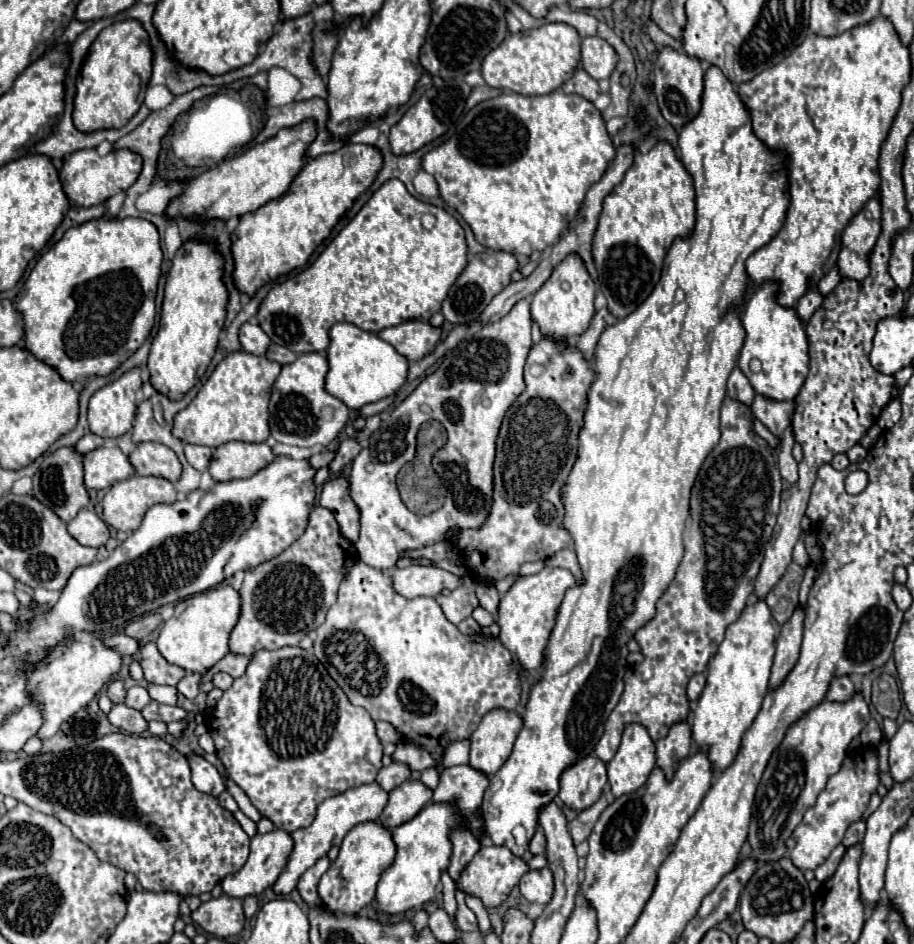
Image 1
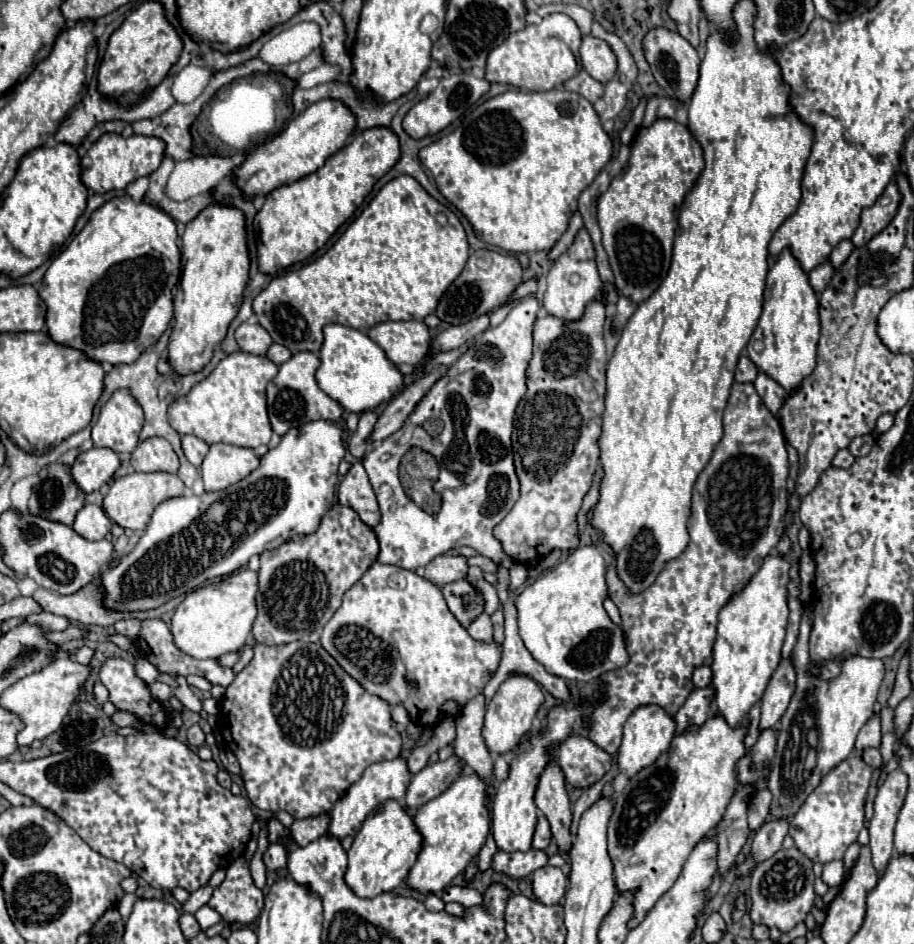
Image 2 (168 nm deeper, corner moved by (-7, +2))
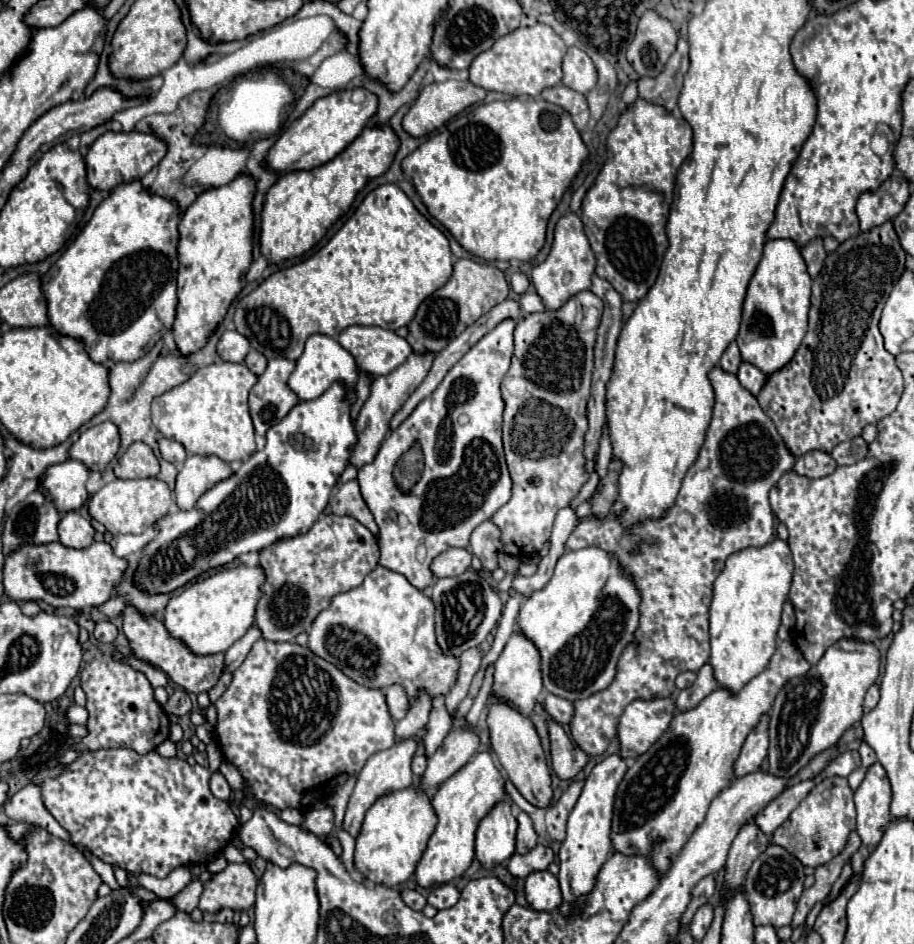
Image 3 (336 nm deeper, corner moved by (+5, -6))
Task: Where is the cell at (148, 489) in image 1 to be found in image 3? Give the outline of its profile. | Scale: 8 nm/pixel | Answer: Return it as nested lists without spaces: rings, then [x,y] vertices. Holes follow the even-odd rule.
[[[141,478],[141,480],[113,480],[105,484],[99,492],[95,492],[89,500],[89,514],[93,520],[101,522],[107,532],[117,534],[143,534],[145,528],[163,518],[173,504],[171,490],[165,482],[157,478]]]

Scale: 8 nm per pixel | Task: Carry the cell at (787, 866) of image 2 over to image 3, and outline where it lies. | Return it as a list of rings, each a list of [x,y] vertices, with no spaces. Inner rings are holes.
[[[771,842],[767,850],[751,864],[745,876],[745,890],[751,902],[755,926],[771,924],[775,928],[781,928],[781,926],[791,924],[791,918],[797,908],[797,900],[803,892],[803,880],[805,880],[803,864],[793,854],[789,854],[783,846]]]

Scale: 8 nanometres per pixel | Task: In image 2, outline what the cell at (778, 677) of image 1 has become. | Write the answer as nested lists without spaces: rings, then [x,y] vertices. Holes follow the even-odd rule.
[[[791,656],[783,658],[763,694],[763,700],[761,700],[761,724],[759,724],[759,730],[765,730],[765,728],[773,728],[783,712],[787,710],[789,706],[789,700],[795,692],[795,666],[791,662]]]

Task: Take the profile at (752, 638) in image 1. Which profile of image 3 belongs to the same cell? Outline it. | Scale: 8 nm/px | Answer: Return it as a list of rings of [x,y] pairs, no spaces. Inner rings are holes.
[[[771,540],[759,548],[743,548],[725,560],[725,568],[715,580],[713,602],[711,602],[711,658],[709,664],[715,670],[719,686],[733,692],[741,690],[751,678],[765,670],[775,648],[777,648],[777,628],[781,624],[781,610],[787,600],[793,578],[793,558],[789,544],[785,540]]]

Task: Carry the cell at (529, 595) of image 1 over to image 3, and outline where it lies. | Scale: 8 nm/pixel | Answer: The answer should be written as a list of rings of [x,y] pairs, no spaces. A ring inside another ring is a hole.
[[[597,546],[565,552],[557,560],[549,584],[543,590],[531,594],[519,612],[521,632],[527,638],[531,638],[541,652],[541,672],[543,672],[545,690],[569,702],[575,702],[579,698],[589,698],[591,694],[605,690],[617,674],[619,656],[623,654],[625,646],[633,642],[633,634],[639,626],[639,602],[641,602],[639,590],[631,574],[627,574],[621,568],[615,556],[611,556],[609,552]]]

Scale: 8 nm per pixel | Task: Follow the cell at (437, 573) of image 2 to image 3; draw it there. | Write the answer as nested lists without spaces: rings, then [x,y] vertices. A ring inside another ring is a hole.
[[[451,548],[433,560],[431,570],[439,578],[459,576],[471,566],[471,558],[473,558],[473,554],[467,548]]]

